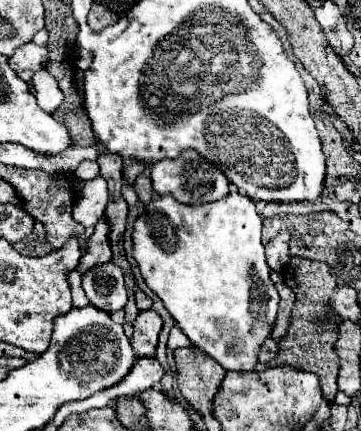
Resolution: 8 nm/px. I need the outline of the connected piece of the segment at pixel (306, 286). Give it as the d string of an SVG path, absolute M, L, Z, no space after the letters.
M290 258L290 262L282 270L284 282L292 288L296 294L296 302L292 308L292 318L290 318L290 328L286 336L278 342L278 354L268 362L268 366L282 366L288 364L292 368L312 372L320 378L320 390L322 396L328 400L328 404L334 404L336 396L336 376L338 376L338 356L334 350L334 342L338 338L338 326L326 326L316 328L314 318L320 318L326 314L328 306L326 300L330 298L330 272L328 266L322 262L312 262L306 258Z

